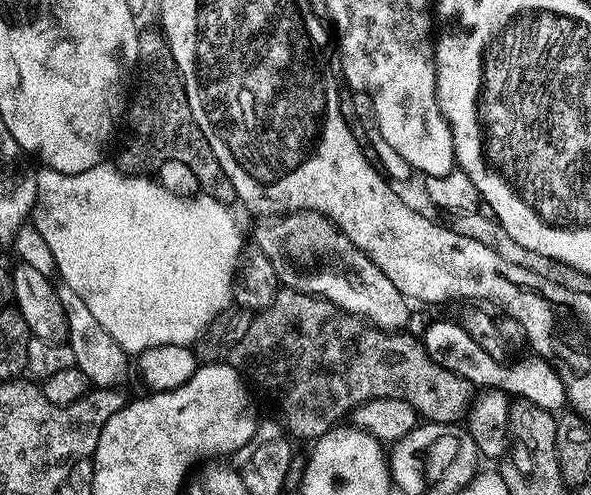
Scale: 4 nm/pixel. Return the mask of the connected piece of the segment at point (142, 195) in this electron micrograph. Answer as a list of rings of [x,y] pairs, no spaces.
[[[106,161],[78,174],[68,174],[41,168],[36,174],[37,183],[36,209],[34,211],[34,227],[46,241],[54,257],[57,274],[61,275],[70,293],[82,299],[88,311],[92,313],[99,325],[120,348],[129,355],[142,349],[158,347],[187,347],[196,337],[205,334],[206,328],[231,302],[233,284],[242,259],[242,235],[234,219],[233,212],[224,205],[214,203],[209,197],[200,193],[194,195],[188,202],[167,195],[157,180],[146,175],[128,174],[113,163]]]

